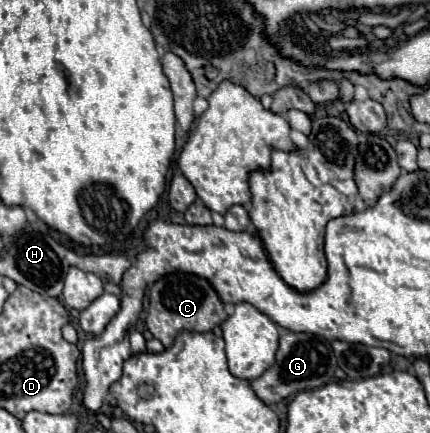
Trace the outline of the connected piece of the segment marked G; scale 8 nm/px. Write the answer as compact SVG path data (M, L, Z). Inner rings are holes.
M286 332L280 338L276 364L270 370L266 370L266 374L262 374L262 378L256 378L252 382L252 388L254 388L256 396L262 398L266 404L274 404L290 394L320 388L320 386L332 382L334 370L336 370L336 356L334 356L328 340L314 336L314 334ZM306 342L308 342L308 346L306 346Z

